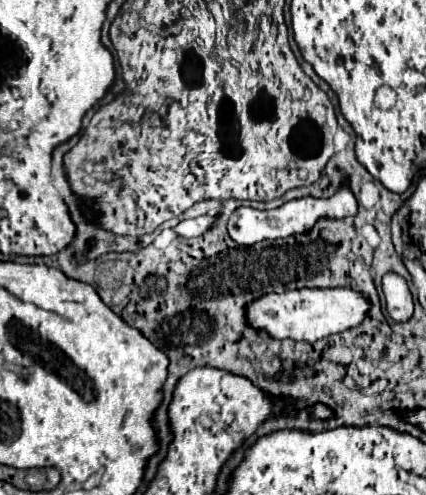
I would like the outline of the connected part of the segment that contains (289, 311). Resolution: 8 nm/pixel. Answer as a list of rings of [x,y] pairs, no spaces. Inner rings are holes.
[[[351,288],[289,290],[285,294],[267,294],[247,306],[247,320],[253,328],[265,330],[273,338],[291,338],[315,342],[325,336],[345,332],[363,322],[371,302]]]

